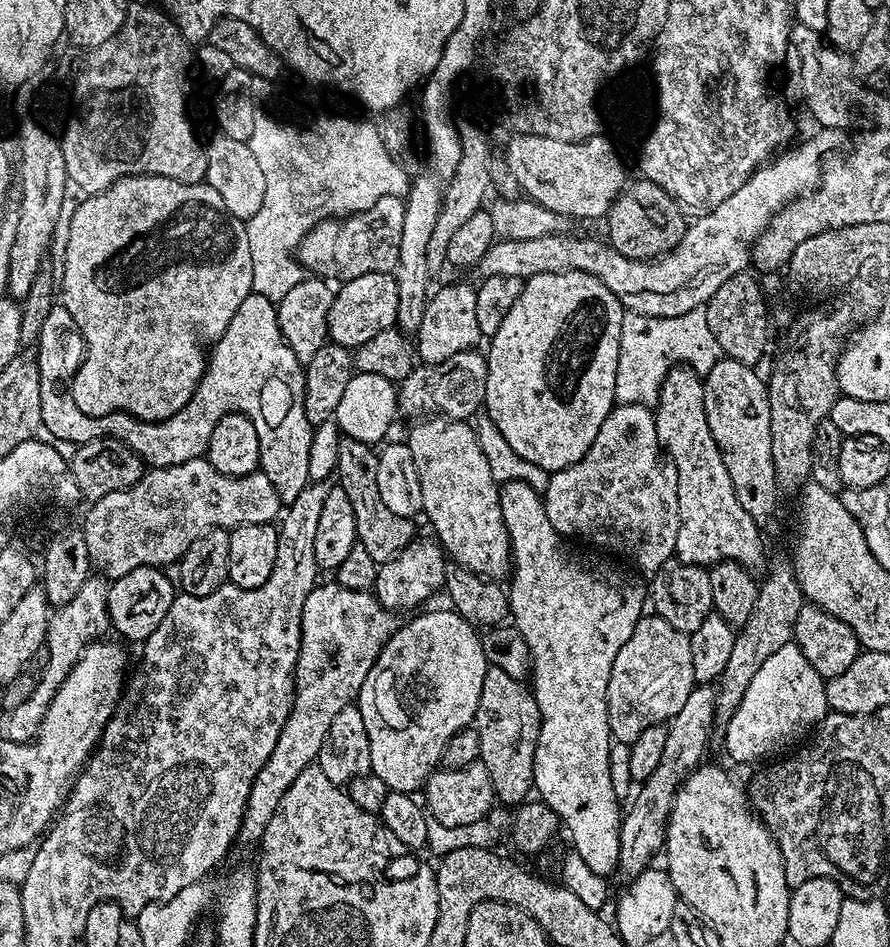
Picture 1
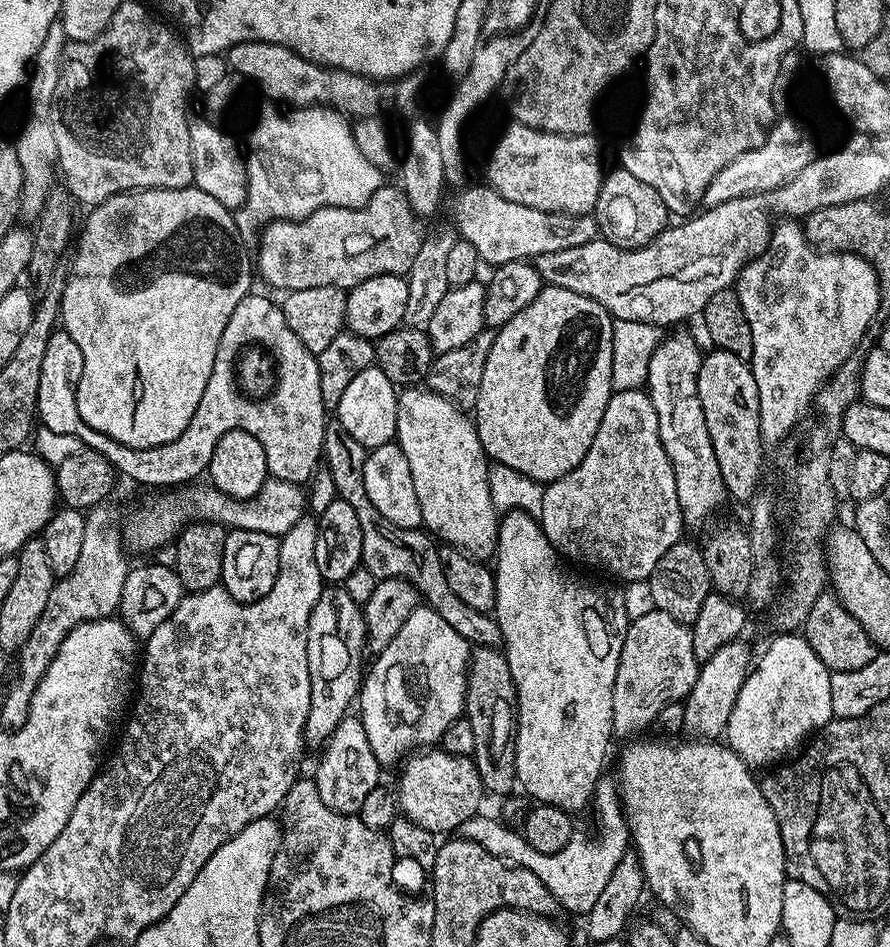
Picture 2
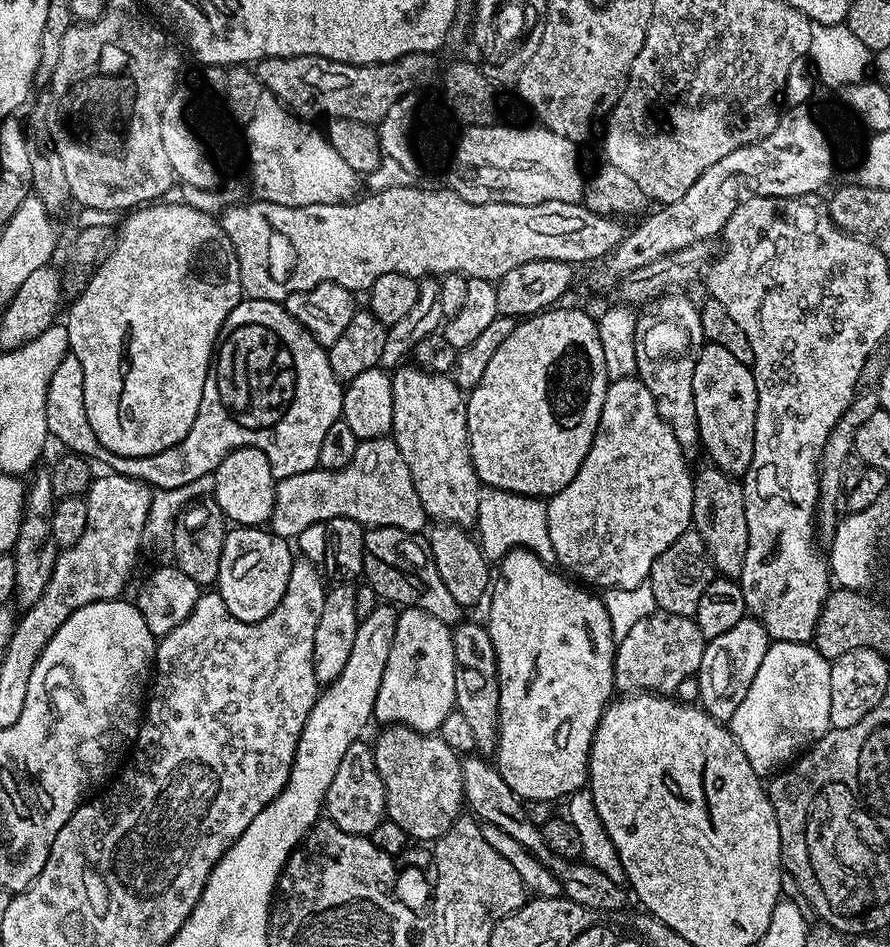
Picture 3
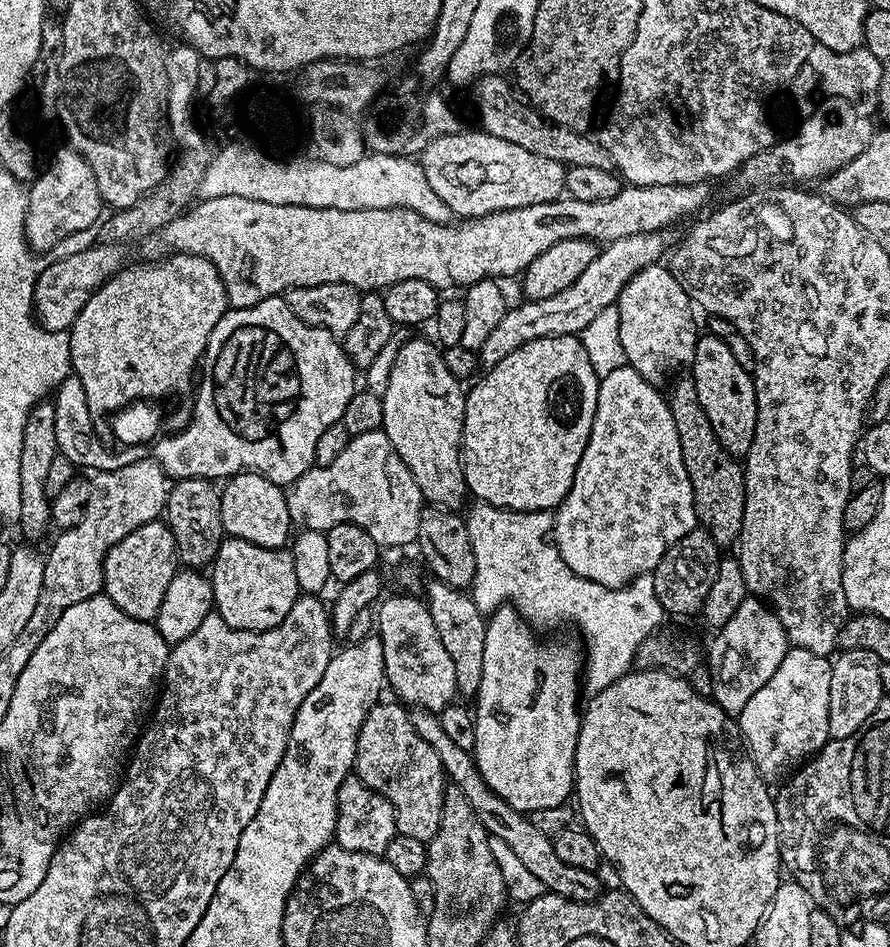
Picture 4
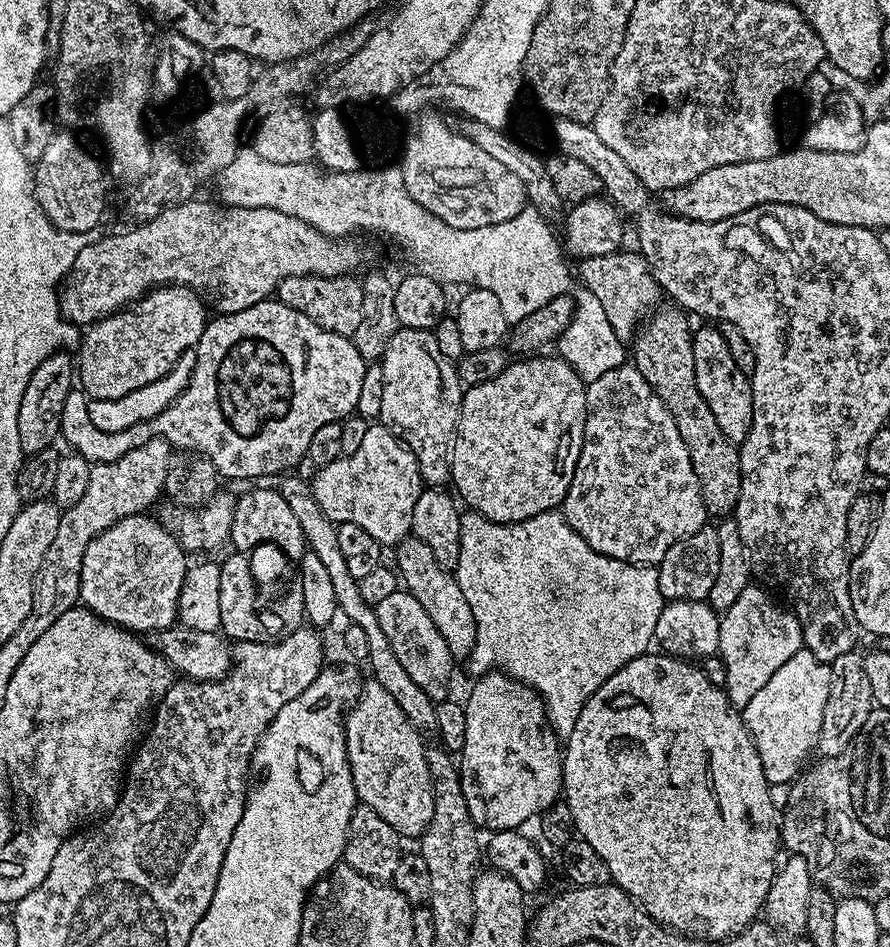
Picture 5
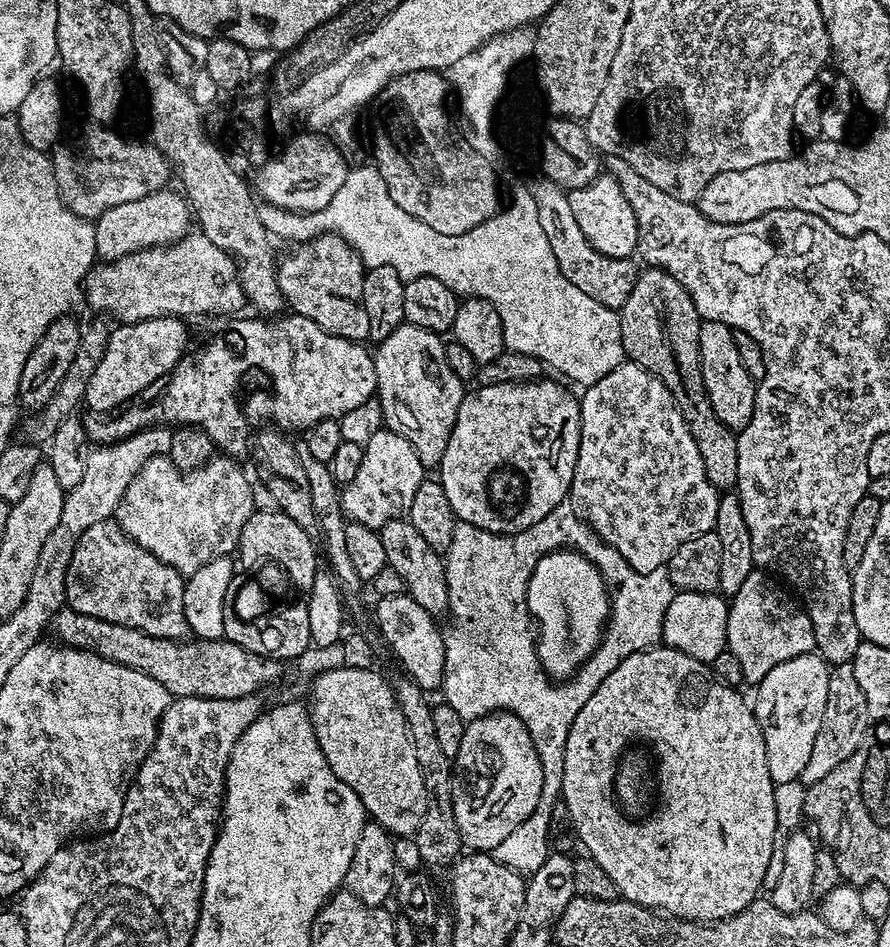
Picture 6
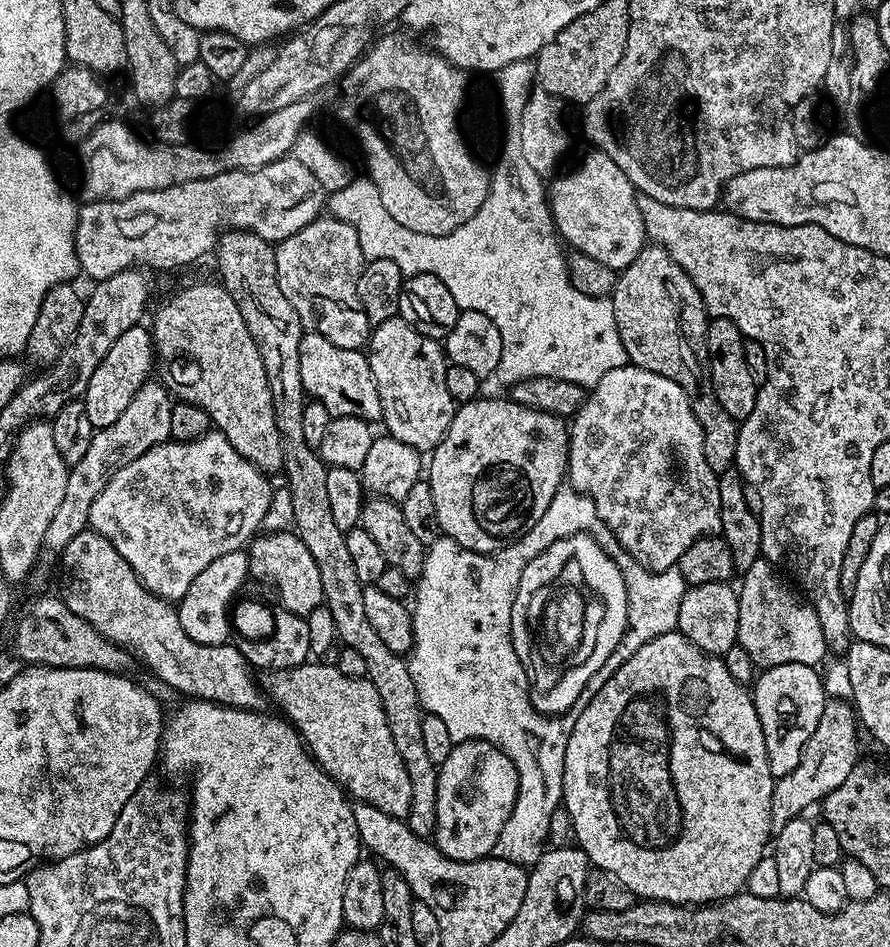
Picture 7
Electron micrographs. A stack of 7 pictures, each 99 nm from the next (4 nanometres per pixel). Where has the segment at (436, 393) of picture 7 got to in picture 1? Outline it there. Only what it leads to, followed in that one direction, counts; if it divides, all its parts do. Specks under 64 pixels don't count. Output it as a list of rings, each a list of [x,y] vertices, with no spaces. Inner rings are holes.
[[[424,418],[409,430],[406,443],[415,456],[422,482],[423,515],[432,523],[435,539],[453,561],[486,576],[503,581],[510,572],[512,543],[500,505],[501,485],[471,423],[449,418]]]

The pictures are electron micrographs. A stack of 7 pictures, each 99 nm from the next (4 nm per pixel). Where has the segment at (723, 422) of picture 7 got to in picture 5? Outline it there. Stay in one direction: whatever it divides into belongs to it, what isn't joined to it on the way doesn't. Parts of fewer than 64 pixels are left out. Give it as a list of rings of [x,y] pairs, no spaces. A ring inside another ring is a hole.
[[[671,306],[672,308],[657,307],[643,321],[642,327],[635,333],[630,344],[630,356],[634,359],[634,367],[650,382],[650,386],[662,398],[666,410],[670,410],[670,418],[674,418],[674,426],[678,426],[678,434],[682,434],[682,442],[690,450],[690,462],[694,466],[694,474],[698,474],[698,482],[702,490],[702,502],[706,506],[709,517],[728,518],[736,511],[738,494],[742,486],[742,474],[740,473],[740,449],[732,444],[722,434],[710,406],[706,406],[706,398],[698,391],[698,378],[694,378],[694,346],[692,345],[693,325],[688,325],[689,317],[683,308]]]

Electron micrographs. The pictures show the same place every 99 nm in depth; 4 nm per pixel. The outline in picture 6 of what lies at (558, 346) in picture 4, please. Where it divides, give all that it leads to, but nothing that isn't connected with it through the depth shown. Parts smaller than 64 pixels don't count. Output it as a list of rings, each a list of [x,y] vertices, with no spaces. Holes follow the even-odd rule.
[[[548,379],[480,384],[473,392],[465,391],[450,442],[446,442],[446,454],[438,465],[440,485],[457,521],[509,536],[546,520],[550,510],[569,499],[580,445],[580,402],[571,387],[563,388],[559,379]]]

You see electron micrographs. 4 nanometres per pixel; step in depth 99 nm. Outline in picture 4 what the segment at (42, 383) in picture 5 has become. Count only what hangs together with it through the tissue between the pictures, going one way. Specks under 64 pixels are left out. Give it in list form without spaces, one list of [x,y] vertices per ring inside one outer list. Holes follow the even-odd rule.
[[[45,398],[39,404],[35,404],[26,418],[26,426],[22,430],[22,455],[18,458],[18,483],[22,486],[22,514],[18,521],[20,532],[25,536],[25,541],[40,542],[47,534],[48,528],[53,527],[52,523],[52,501],[46,494],[46,477],[54,458],[58,455],[58,438],[54,434],[54,406],[51,399]]]

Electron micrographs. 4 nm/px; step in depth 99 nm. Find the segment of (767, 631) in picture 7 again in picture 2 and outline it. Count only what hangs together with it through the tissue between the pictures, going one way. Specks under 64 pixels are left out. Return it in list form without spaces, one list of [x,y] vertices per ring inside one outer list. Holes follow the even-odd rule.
[[[743,639],[730,642],[714,654],[714,658],[703,661],[699,665],[697,681],[683,701],[685,722],[683,731],[692,738],[720,738],[727,733],[730,714],[734,710],[734,702],[738,702],[738,694],[746,682],[748,673],[754,664],[754,652],[744,645]]]

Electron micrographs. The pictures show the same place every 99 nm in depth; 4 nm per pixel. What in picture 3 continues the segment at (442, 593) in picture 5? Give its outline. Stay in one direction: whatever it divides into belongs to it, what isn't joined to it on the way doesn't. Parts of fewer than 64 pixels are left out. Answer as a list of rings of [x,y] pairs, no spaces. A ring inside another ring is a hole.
[[[461,622],[452,628],[455,711],[461,712],[474,730],[476,752],[488,758],[495,753],[500,730],[500,683],[496,677],[496,655],[487,627],[483,623],[468,623]]]

